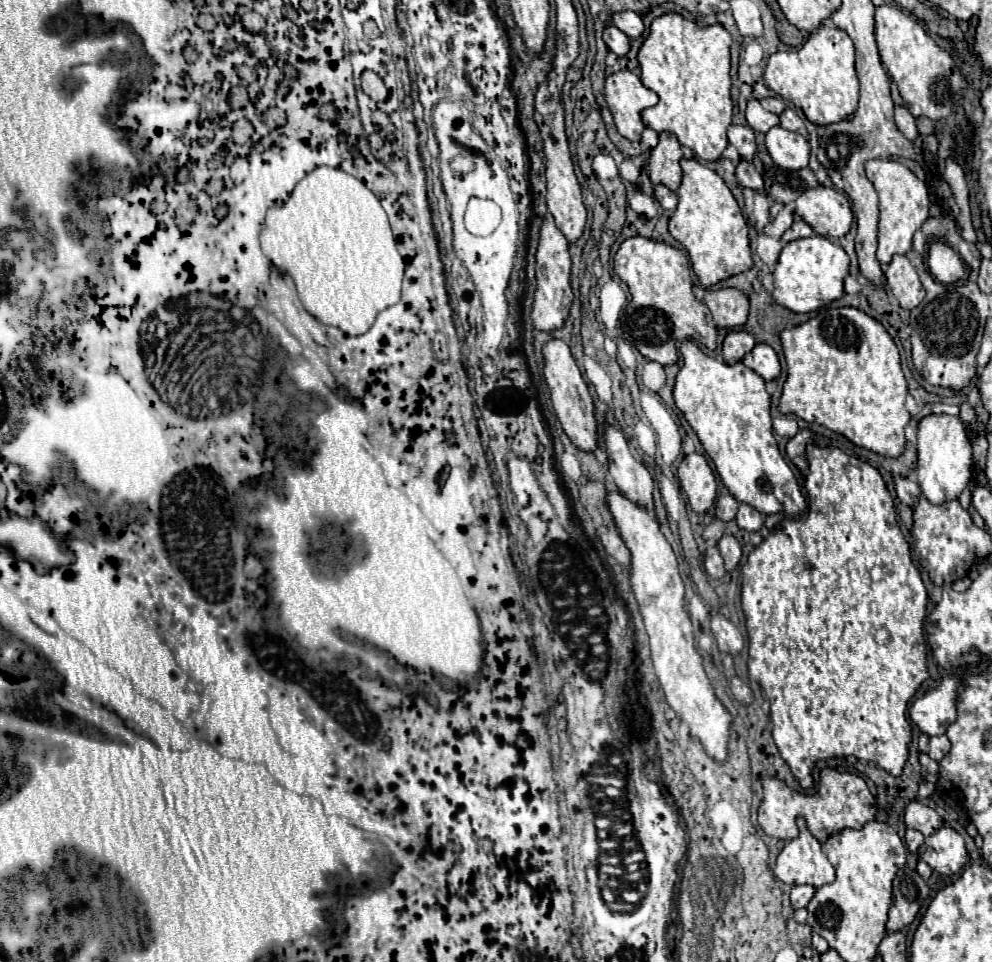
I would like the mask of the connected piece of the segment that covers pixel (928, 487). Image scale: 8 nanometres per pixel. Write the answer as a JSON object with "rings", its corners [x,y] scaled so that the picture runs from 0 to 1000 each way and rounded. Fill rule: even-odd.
{"rings":[[[936,430],[928,435],[924,443],[924,499],[928,511],[936,522],[953,522],[955,518],[967,518],[969,509],[981,497],[981,468],[975,453],[975,445],[967,432]]]}

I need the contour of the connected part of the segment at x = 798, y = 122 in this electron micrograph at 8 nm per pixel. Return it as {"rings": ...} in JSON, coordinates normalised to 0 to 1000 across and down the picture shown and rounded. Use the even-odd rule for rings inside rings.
{"rings":[[[793,112],[787,121],[787,131],[791,133],[791,135],[797,135],[797,137],[803,137],[803,139],[809,139],[809,141],[814,141],[814,133],[811,133],[811,127],[805,123],[805,119],[801,116],[801,114],[797,114],[797,112]]]}

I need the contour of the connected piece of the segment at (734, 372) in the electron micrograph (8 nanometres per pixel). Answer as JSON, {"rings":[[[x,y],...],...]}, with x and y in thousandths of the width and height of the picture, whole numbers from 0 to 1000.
{"rings":[[[691,353],[686,358],[686,370],[689,370],[689,383],[682,389],[682,397],[678,403],[678,414],[682,424],[689,428],[701,451],[705,453],[711,470],[721,482],[721,489],[733,509],[745,520],[761,526],[767,534],[791,534],[791,536],[811,536],[814,522],[805,509],[805,503],[799,495],[799,489],[791,480],[791,476],[785,470],[783,457],[779,453],[779,441],[777,441],[777,412],[771,405],[771,395],[765,393],[757,383],[753,383],[749,376],[743,376],[739,380],[725,376],[721,372],[715,372],[707,366],[707,362],[699,353]]]}

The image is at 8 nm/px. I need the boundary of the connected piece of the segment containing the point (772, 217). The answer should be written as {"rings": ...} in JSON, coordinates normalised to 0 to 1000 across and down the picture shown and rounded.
{"rings":[[[779,210],[777,214],[777,222],[775,222],[775,233],[769,237],[769,243],[777,245],[777,247],[787,247],[791,239],[797,237],[797,233],[801,231],[797,216],[793,216],[787,210]]]}

